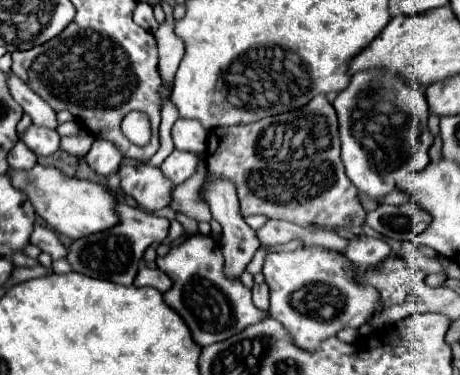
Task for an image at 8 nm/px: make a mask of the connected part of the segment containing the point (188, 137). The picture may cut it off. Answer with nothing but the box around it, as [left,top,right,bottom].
[173,118,209,154]

